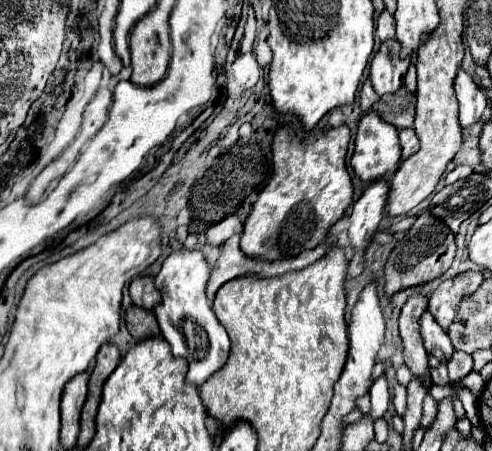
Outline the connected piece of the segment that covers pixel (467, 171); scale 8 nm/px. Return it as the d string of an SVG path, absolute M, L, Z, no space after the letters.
M460 165L457 166L456 169L450 171L448 175L445 177L445 182L447 185L453 184L454 182L458 181L458 179L465 179L472 174L474 169L468 165Z

